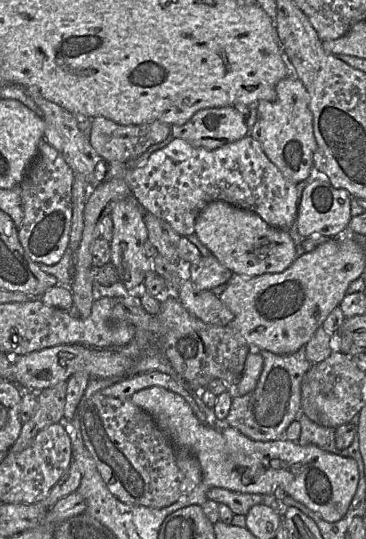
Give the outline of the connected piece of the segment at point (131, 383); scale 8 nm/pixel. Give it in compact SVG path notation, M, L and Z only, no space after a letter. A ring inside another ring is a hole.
M151 370L126 377L100 390L100 392L108 397L129 399L134 393L153 386L159 386L180 395L190 405L193 413L202 424L210 427L215 426L214 415L206 415L196 403L191 392L179 385L171 376L160 371Z

